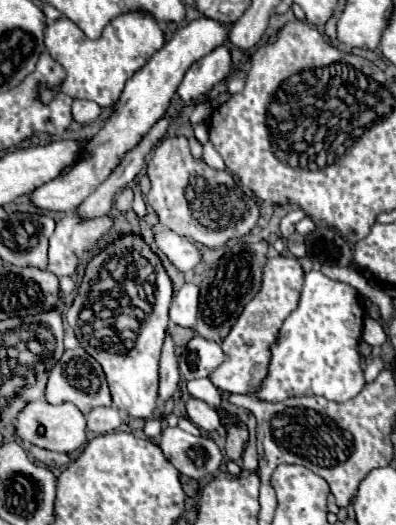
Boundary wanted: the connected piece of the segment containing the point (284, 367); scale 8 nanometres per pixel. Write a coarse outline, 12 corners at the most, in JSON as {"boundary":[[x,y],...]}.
{"boundary":[[306,274],[262,402],[364,388],[358,292]]}

